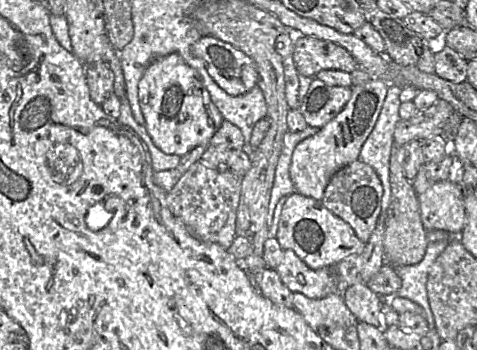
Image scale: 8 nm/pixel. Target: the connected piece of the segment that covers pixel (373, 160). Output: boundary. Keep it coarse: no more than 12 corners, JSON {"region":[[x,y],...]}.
{"region":[[389,85],[378,120],[359,155],[382,183],[378,222],[391,200],[389,165],[401,120],[403,87]]}

